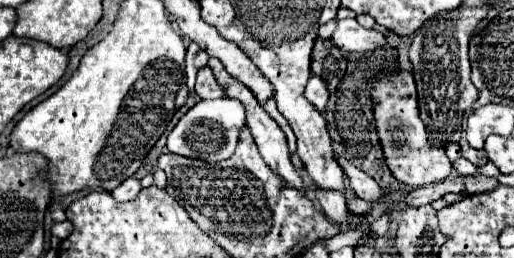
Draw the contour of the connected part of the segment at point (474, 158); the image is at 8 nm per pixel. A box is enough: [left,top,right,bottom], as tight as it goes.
[460,141,488,165]

